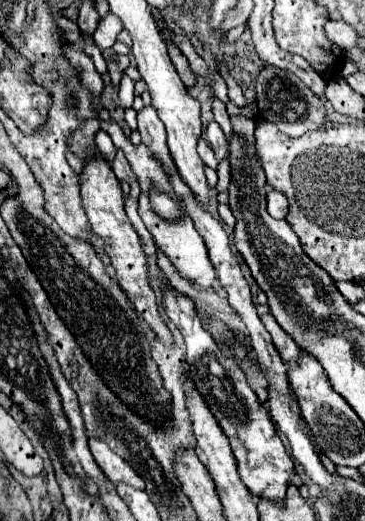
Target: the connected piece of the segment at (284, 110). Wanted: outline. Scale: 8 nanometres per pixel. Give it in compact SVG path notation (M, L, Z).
M271 65L263 67L263 71L257 77L257 105L259 105L261 117L265 115L265 119L271 119L289 137L301 137L305 131L325 127L323 125L325 107L321 99L313 95L309 87L305 87L305 83L297 79L297 75L285 69L277 69Z

